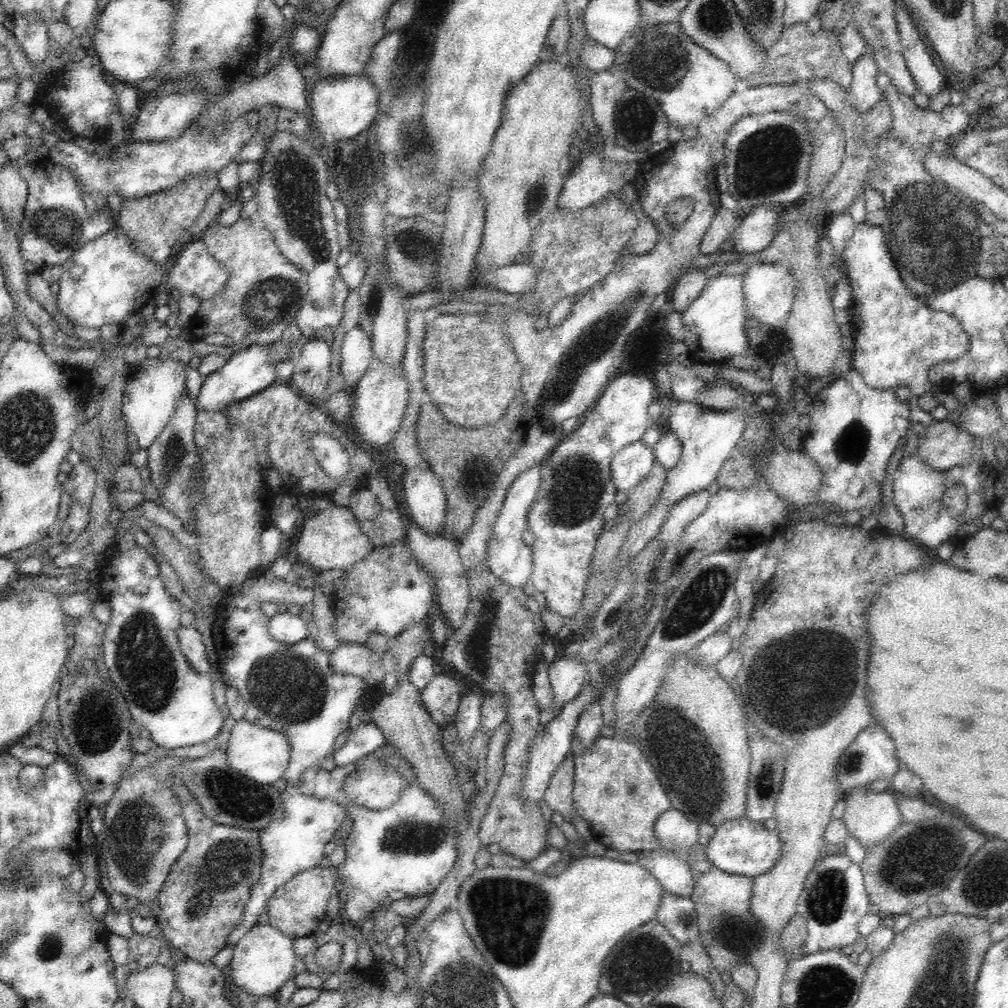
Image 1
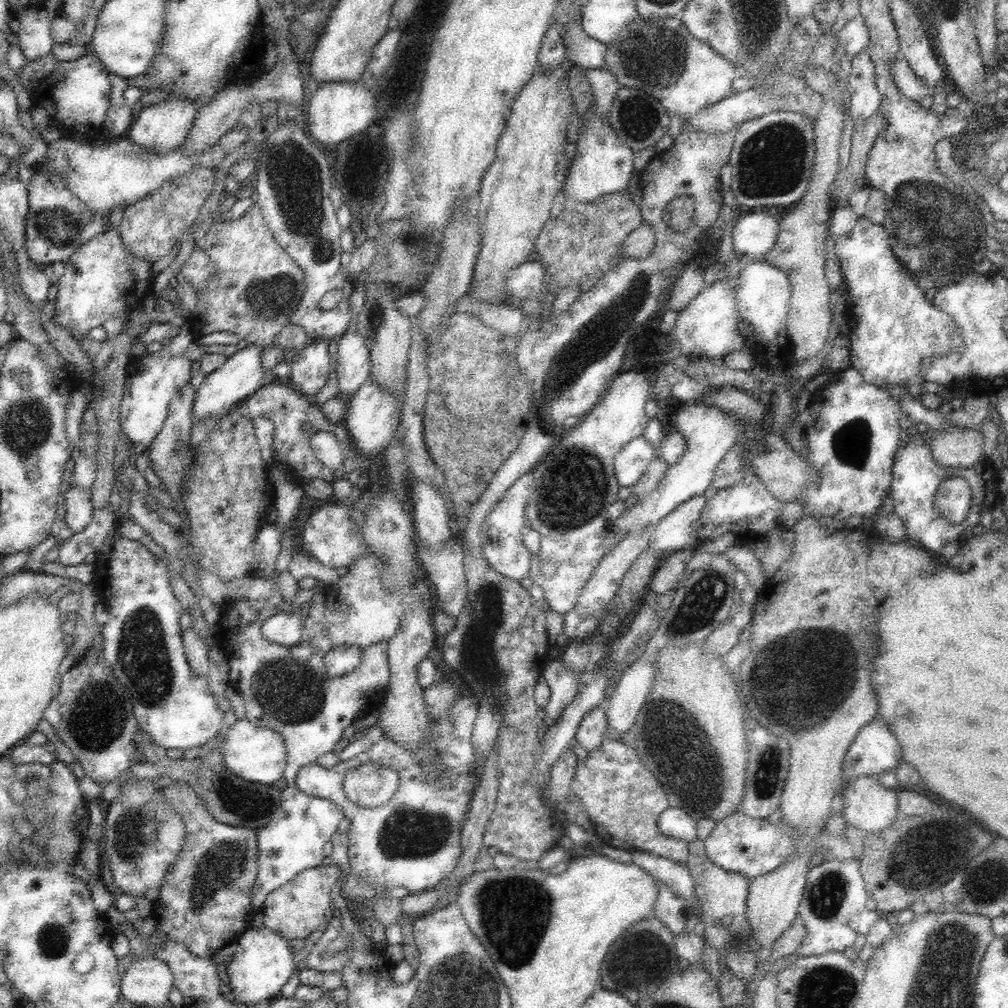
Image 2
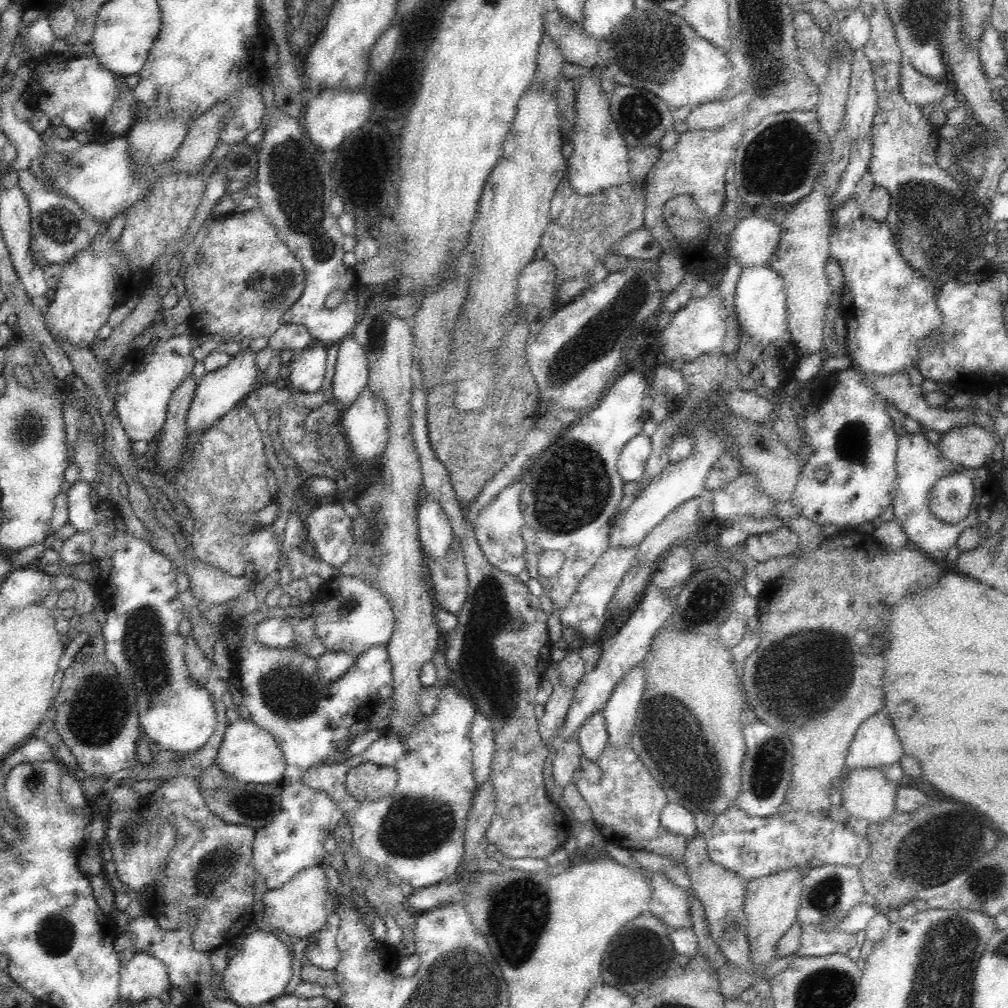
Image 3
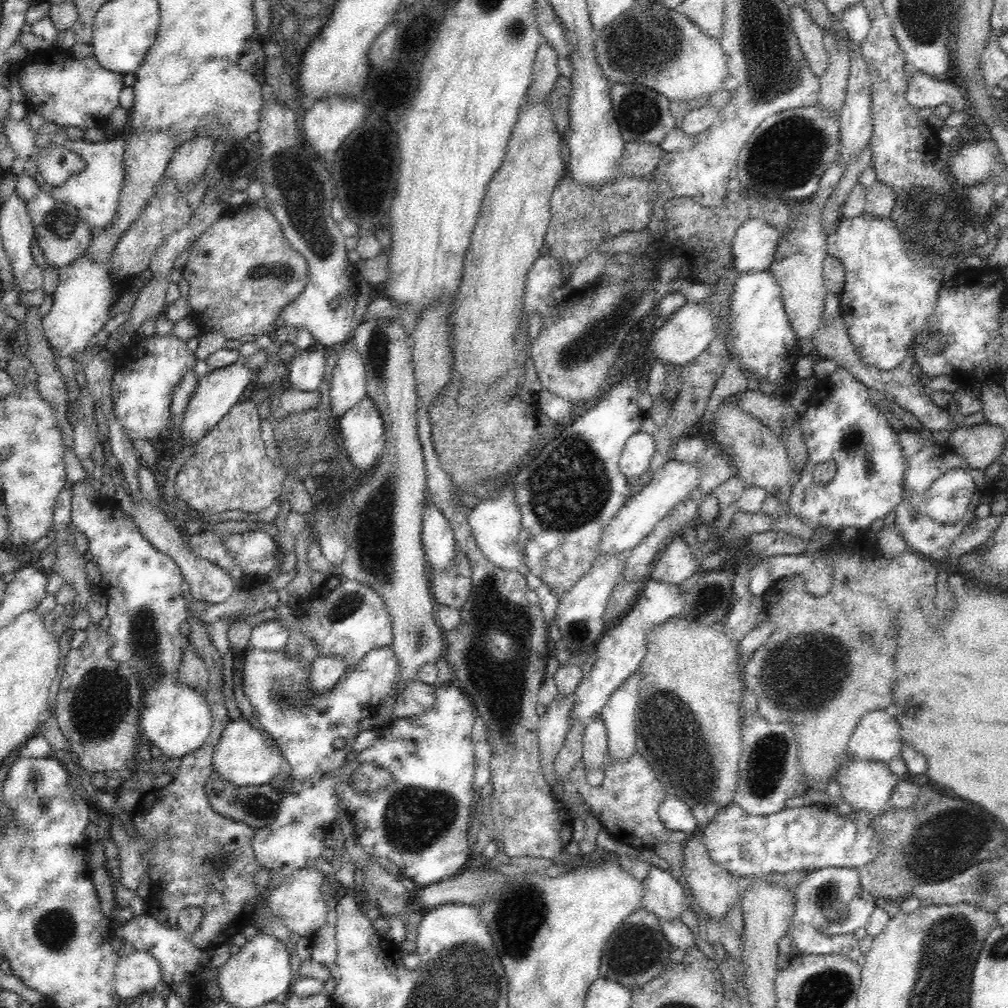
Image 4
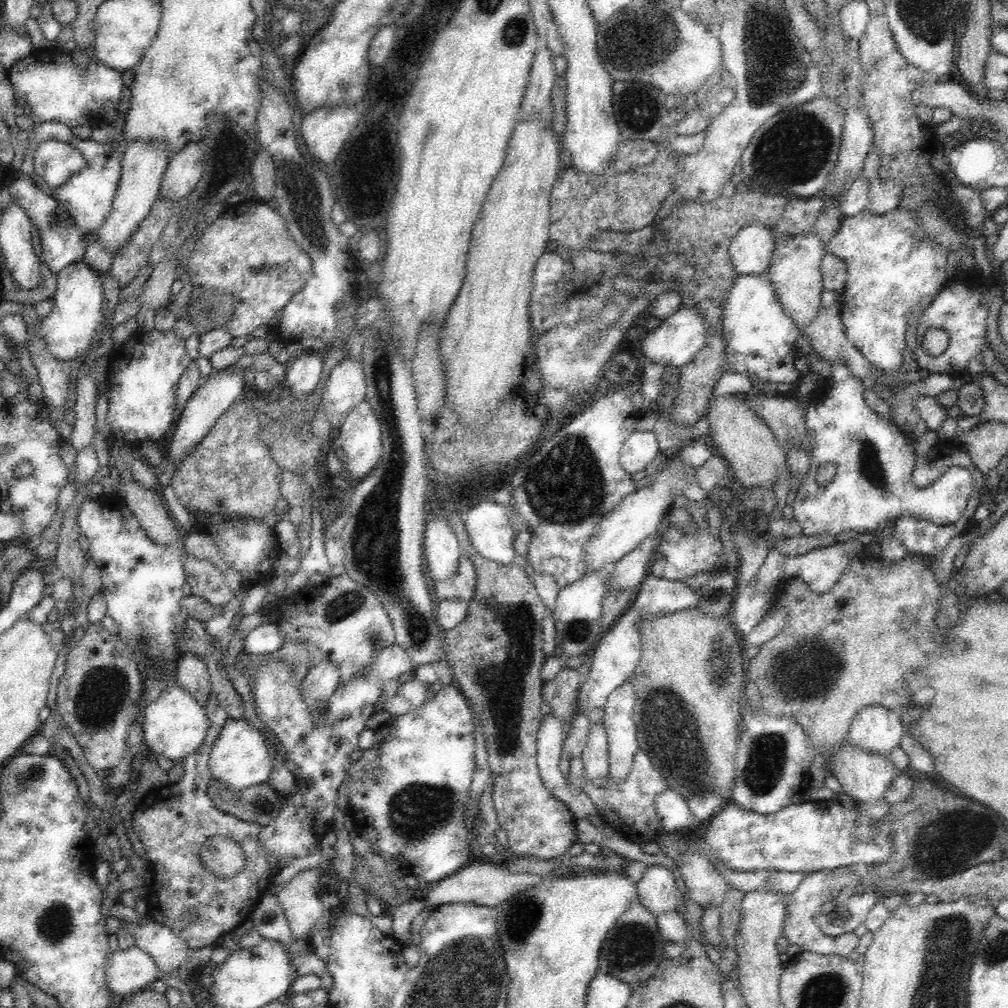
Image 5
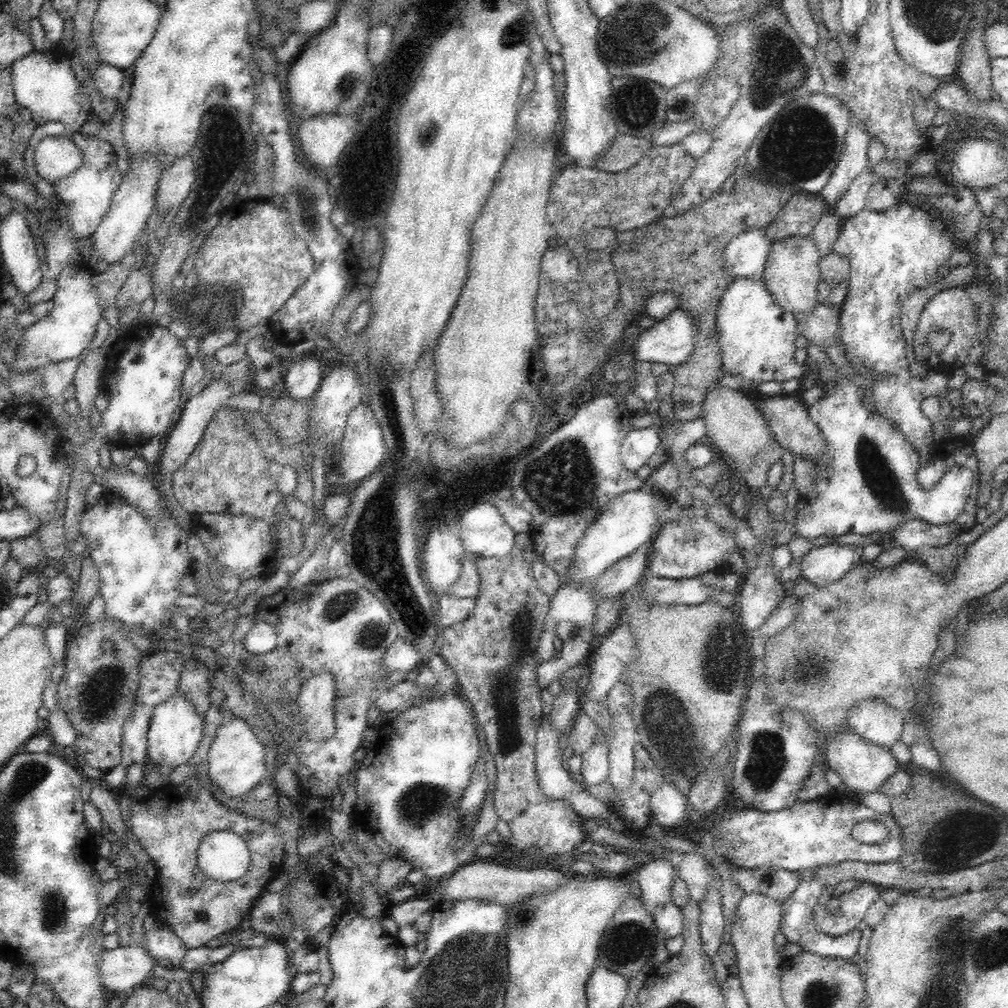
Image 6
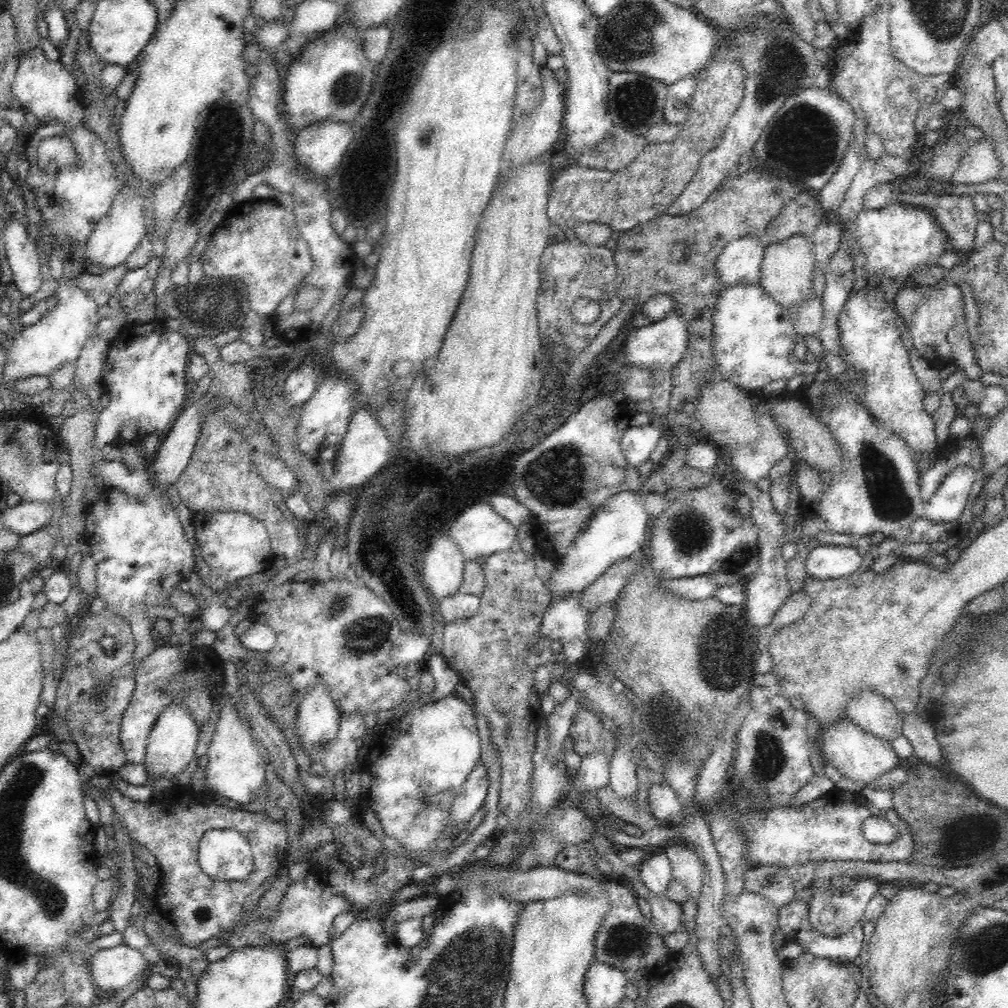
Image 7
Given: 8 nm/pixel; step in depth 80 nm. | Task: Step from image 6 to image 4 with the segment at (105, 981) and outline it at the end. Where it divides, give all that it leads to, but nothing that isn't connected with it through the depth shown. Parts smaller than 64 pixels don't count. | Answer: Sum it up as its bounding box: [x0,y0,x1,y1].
[114,950,163,998]

